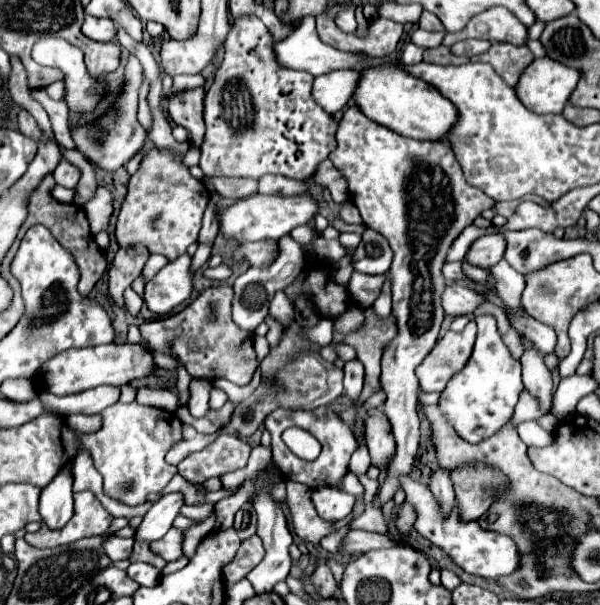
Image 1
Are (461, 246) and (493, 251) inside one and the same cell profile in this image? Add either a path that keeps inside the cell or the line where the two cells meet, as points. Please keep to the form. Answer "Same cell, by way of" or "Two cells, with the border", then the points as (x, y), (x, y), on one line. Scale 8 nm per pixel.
Two cells, with the border (465, 260), (471, 245), (479, 237), (491, 234), (496, 230)

